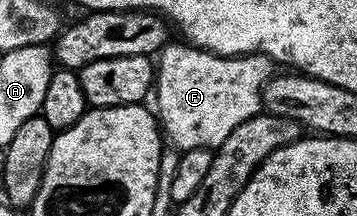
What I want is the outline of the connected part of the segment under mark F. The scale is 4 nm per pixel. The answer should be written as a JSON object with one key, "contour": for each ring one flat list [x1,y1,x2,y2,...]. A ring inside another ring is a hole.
{"contour":[[182,41,166,43,156,59,154,99,156,95,156,113,167,140,169,137,171,141,169,144,181,152,193,151,196,148,216,150,244,120,261,113,261,93,275,71,276,65,266,54,216,55]]}

